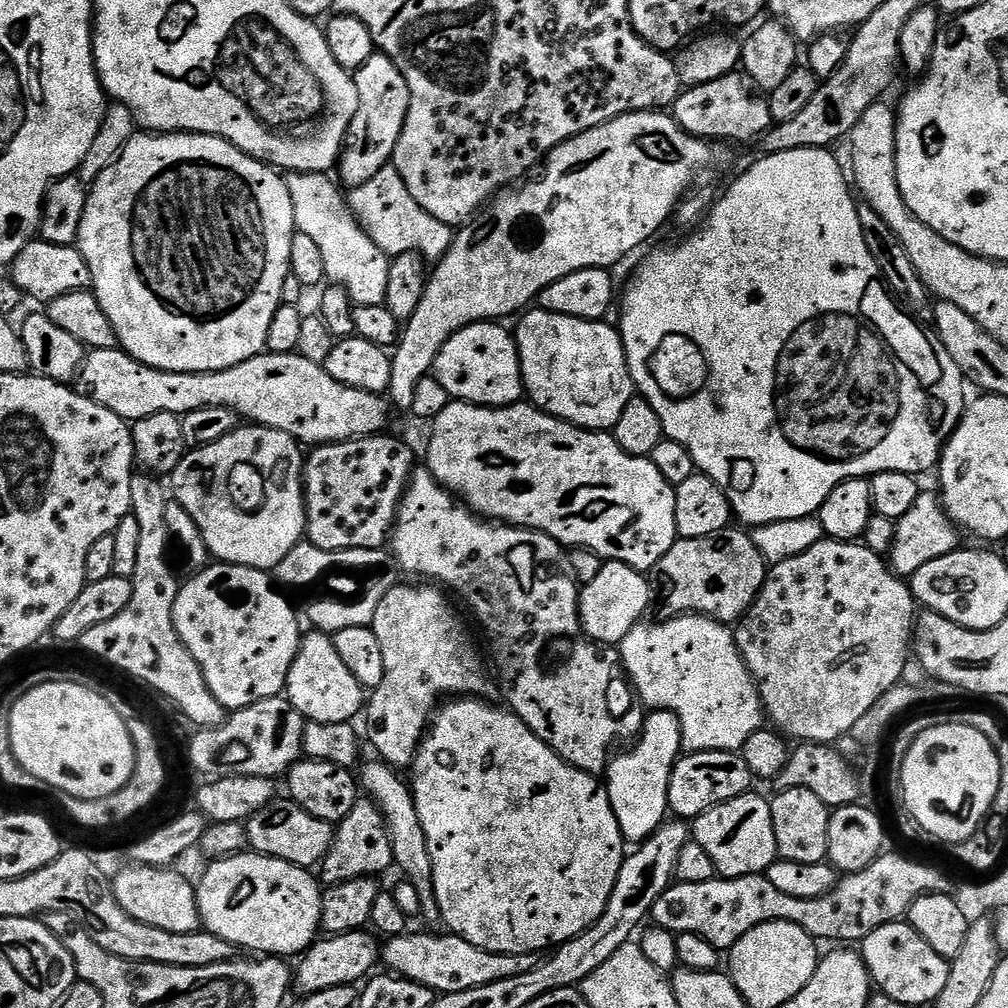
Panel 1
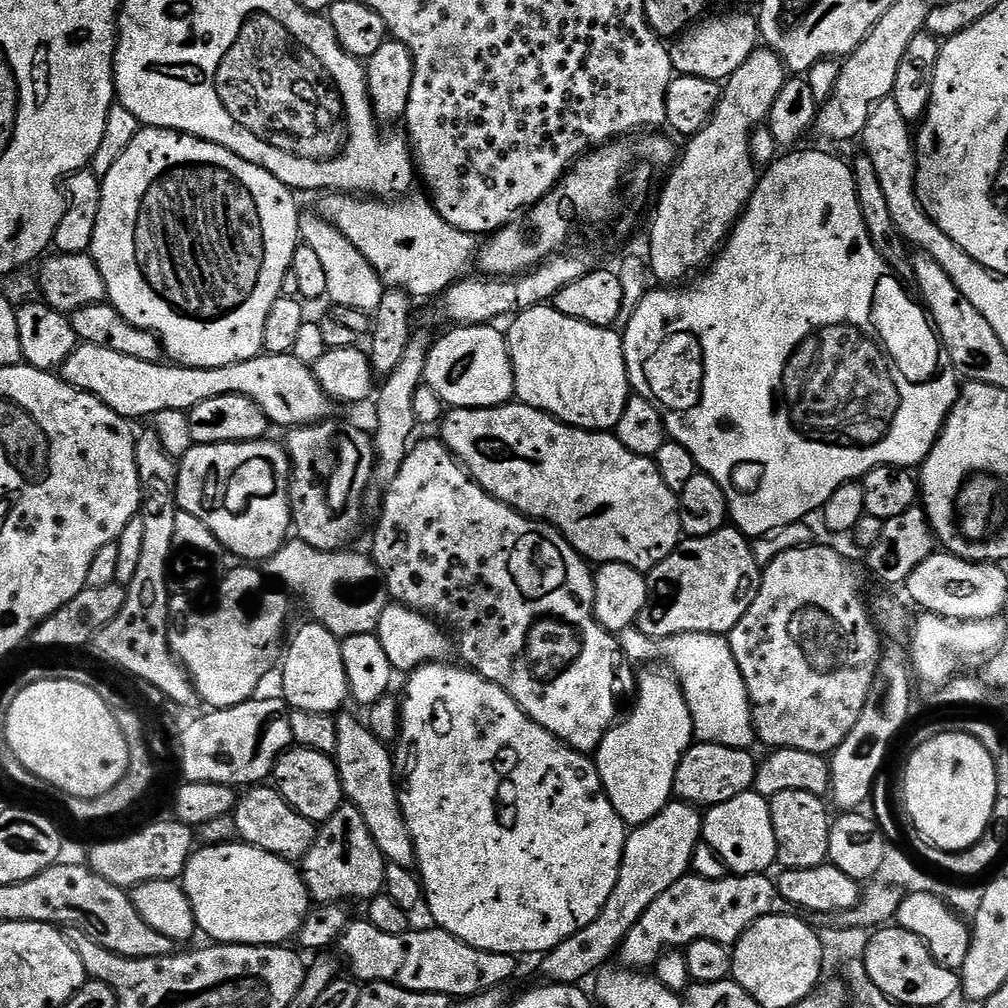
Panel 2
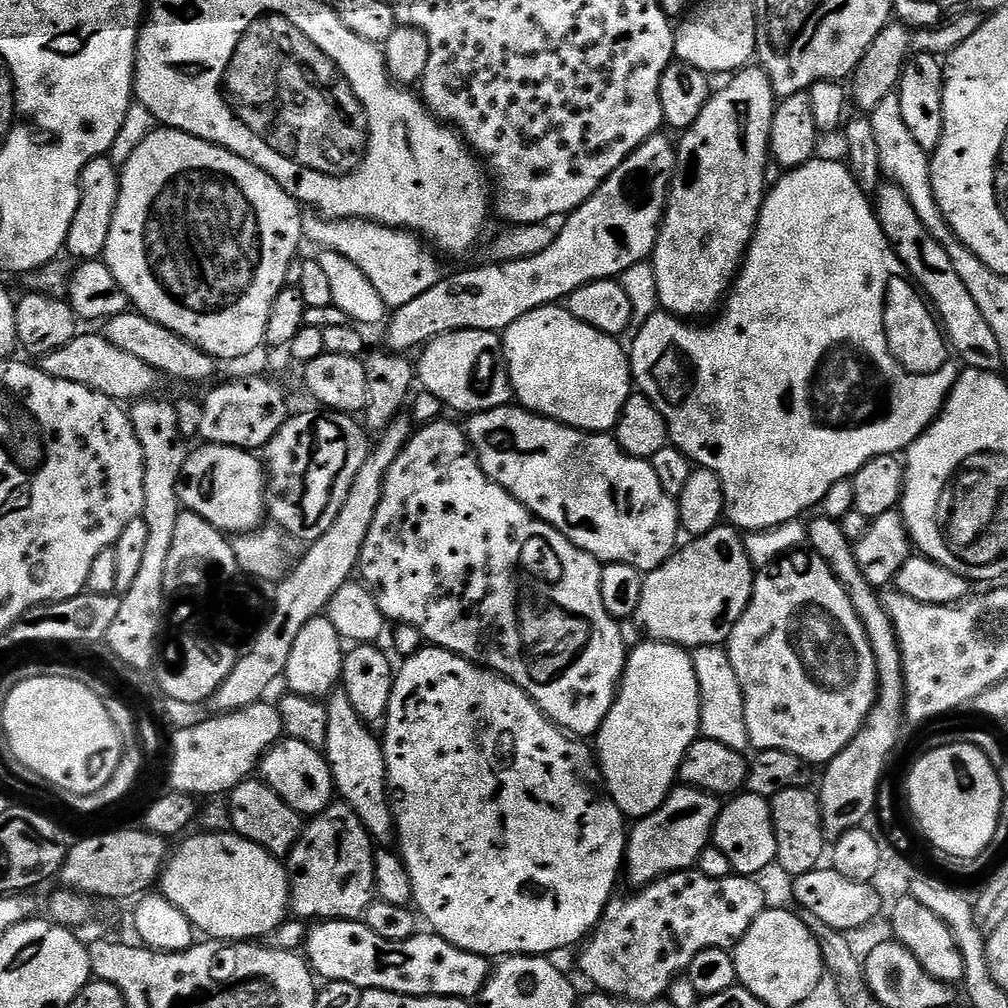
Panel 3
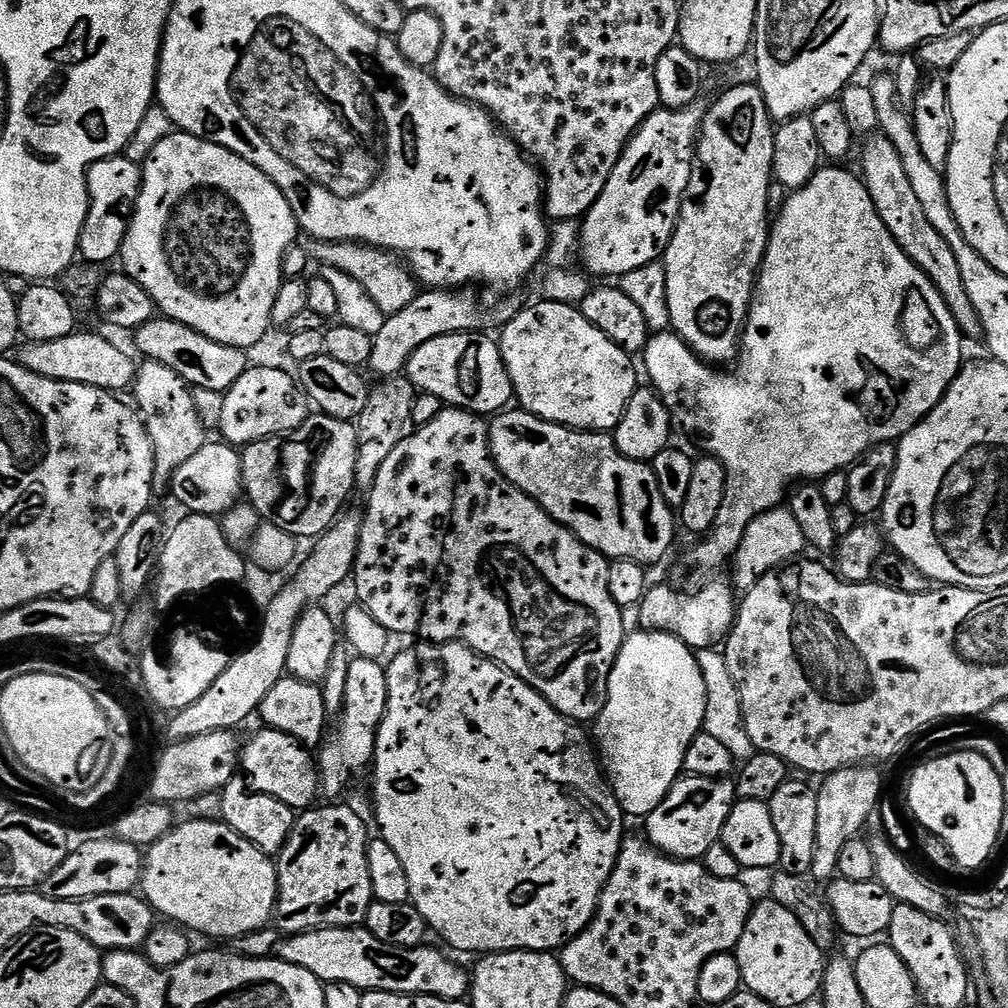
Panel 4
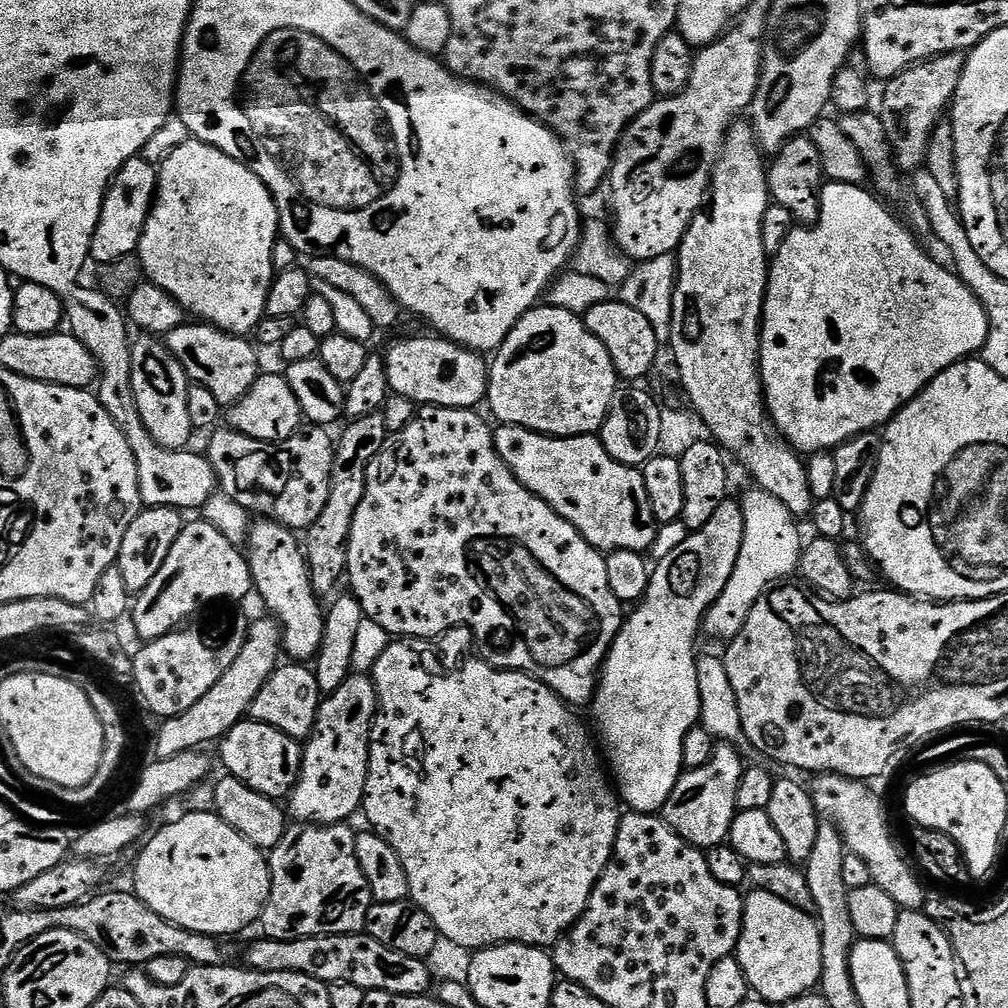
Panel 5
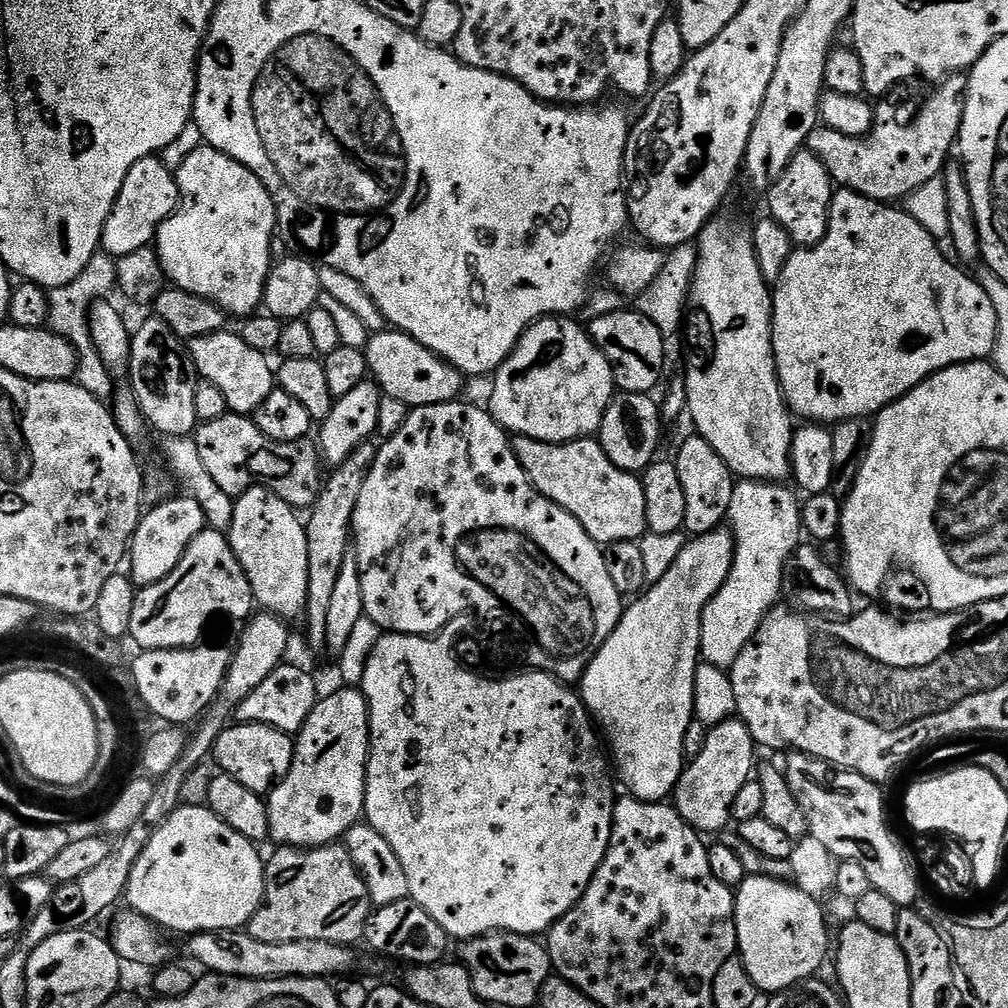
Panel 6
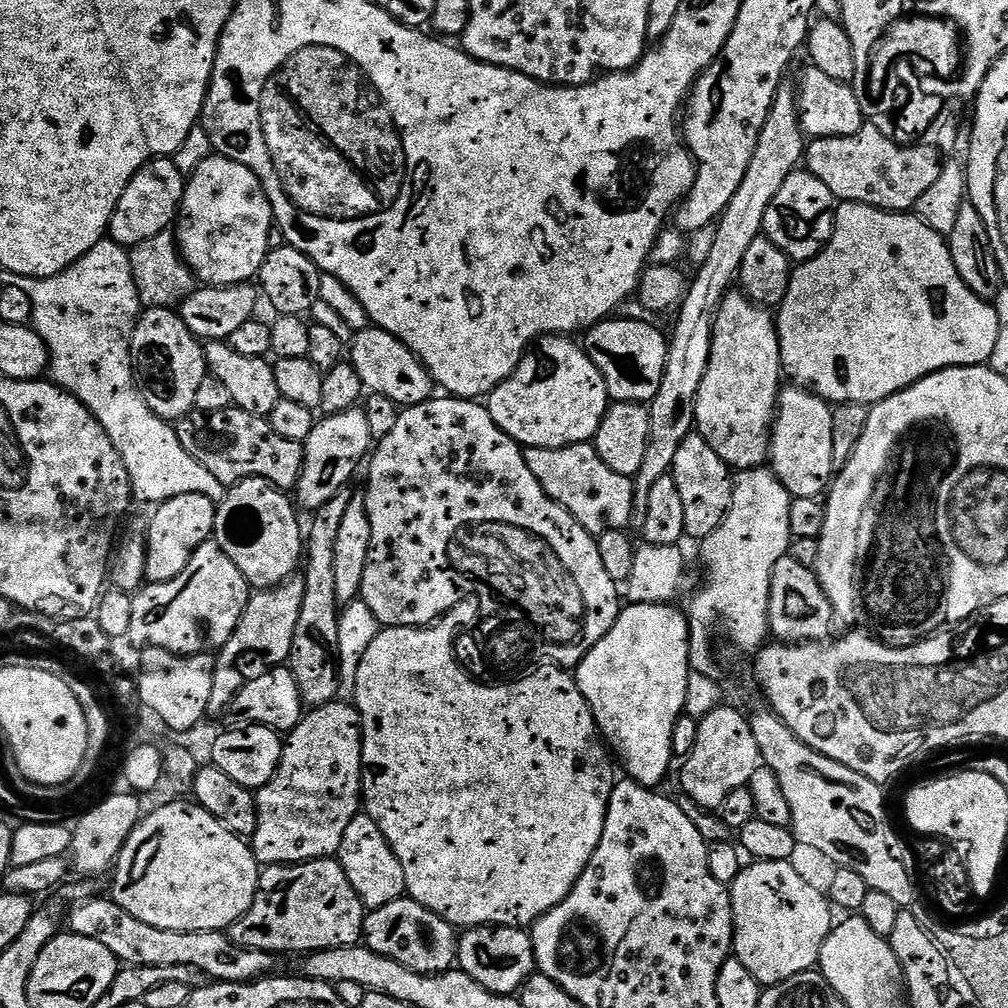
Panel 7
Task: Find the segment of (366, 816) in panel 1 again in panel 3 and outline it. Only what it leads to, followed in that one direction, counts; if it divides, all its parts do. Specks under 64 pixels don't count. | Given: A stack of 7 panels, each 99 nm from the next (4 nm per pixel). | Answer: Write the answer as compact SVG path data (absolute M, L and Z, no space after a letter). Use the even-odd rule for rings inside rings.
M343 802L329 804L326 811L319 812L305 823L304 833L286 858L291 915L305 922L360 920L376 896L376 854L374 841L354 810Z

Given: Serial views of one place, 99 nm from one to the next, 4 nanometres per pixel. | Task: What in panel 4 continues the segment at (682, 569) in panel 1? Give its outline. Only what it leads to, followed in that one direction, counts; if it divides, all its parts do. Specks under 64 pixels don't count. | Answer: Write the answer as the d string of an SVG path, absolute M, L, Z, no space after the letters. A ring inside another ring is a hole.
M717 578L691 594L678 592L667 583L649 587L638 606L639 627L650 632L669 632L693 650L708 650L719 645L731 632L738 611L737 597L732 597L733 585L723 584L722 580Z

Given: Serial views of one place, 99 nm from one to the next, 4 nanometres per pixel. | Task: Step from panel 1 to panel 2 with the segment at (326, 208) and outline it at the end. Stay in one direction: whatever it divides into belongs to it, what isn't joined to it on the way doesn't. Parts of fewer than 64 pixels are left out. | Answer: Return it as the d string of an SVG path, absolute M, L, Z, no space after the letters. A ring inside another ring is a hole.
M304 214L300 218L300 239L310 250L318 253L318 258L326 270L327 299L337 308L353 308L369 314L375 313L378 302L382 302L385 284L380 281L374 266L354 248L350 238L342 234L333 224L321 216Z

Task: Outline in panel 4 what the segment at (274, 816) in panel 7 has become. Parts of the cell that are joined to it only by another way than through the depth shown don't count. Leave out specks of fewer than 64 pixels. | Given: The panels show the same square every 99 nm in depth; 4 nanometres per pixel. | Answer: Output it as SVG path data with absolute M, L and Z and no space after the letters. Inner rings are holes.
M353 659L346 674L344 710L338 717L340 733L337 744L325 743L318 752L320 790L328 798L340 798L355 772L371 765L376 755L376 731L388 709L388 674L380 660ZM320 755L320 756L319 756Z

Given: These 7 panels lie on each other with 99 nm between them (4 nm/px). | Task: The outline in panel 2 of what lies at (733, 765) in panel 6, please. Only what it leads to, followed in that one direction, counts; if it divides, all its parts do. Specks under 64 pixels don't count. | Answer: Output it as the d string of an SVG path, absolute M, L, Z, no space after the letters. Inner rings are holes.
M669 802L657 816L650 818L650 822L633 827L627 833L624 842L624 857L622 866L618 870L618 882L614 886L614 894L610 894L610 898L606 898L606 906L598 914L598 918L594 918L594 922L590 922L590 926L578 930L578 934L566 938L566 942L543 953L541 960L544 961L540 964L540 972L545 976L543 979L553 984L579 985L584 982L580 980L586 979L587 976L595 977L611 961L608 959L611 956L613 959L619 953L620 943L624 941L626 934L630 934L630 930L636 925L638 918L642 918L644 911L658 897L666 894L666 890L670 890L670 886L674 886L674 882L689 875L692 855L700 843L702 843L701 809L683 802Z

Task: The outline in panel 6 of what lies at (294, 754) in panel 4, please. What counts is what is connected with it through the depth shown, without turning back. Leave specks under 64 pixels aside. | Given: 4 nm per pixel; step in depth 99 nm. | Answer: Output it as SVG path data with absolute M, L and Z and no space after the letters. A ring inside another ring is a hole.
M233 723L216 739L212 756L214 761L216 760L215 767L223 775L242 782L246 790L267 794L290 770L293 747L293 737L289 733L279 732L277 728L271 728L265 724Z

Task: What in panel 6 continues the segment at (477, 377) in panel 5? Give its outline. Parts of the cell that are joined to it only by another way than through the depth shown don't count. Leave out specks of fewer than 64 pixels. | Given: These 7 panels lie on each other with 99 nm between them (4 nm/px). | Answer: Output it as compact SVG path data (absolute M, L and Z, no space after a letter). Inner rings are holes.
M385 330L369 335L368 347L363 349L368 360L371 379L380 387L381 393L409 409L450 404L464 388L465 377L458 369L450 366L441 356L435 356L422 342L410 338L405 332Z

